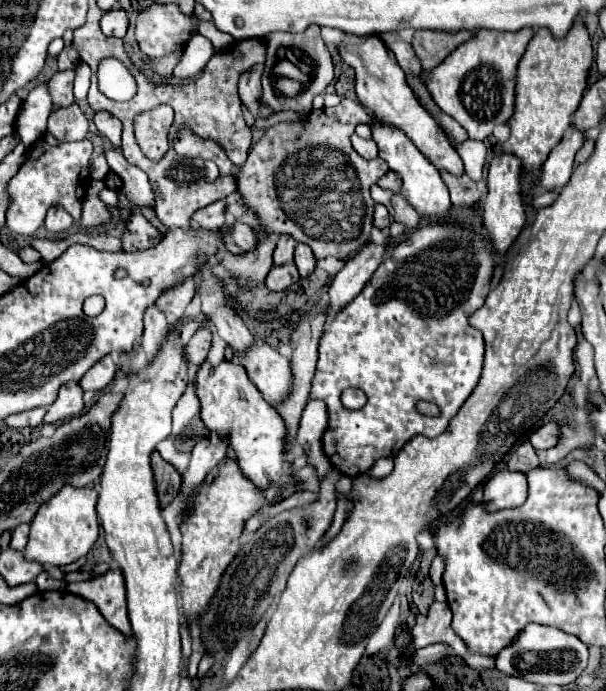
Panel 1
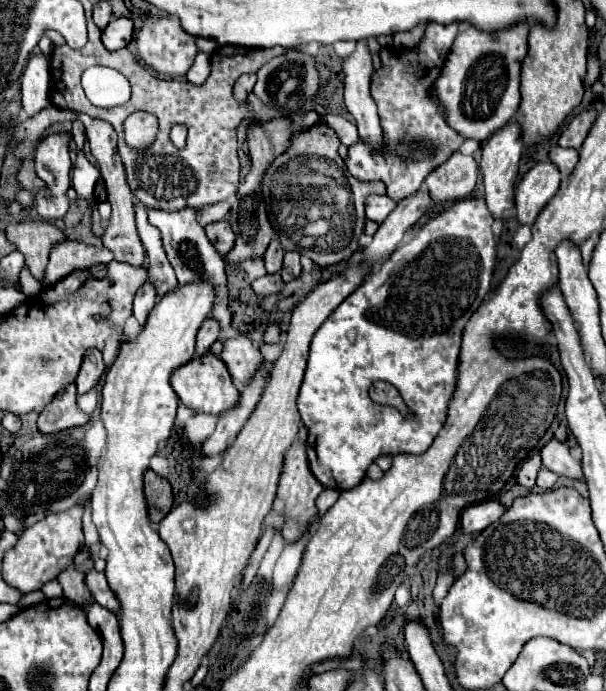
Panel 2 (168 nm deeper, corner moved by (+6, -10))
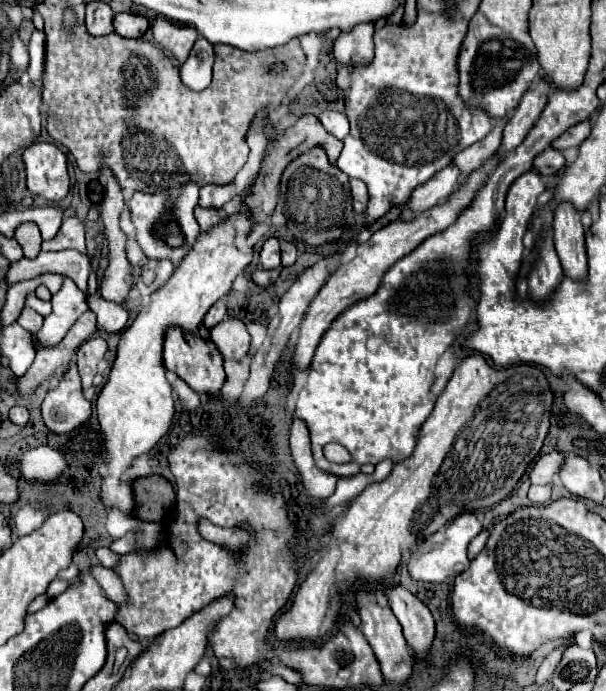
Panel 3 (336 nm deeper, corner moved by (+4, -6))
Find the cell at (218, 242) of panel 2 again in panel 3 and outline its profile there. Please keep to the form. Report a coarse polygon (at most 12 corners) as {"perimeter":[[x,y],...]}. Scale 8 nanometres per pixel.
{"perimeter":[[197,206],[195,218],[203,232],[227,220],[221,210]]}

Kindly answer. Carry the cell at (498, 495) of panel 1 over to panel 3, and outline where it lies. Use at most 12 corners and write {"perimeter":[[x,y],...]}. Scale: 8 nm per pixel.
{"perimeter":[[463,512],[417,546],[409,574],[445,582],[469,568],[467,544],[481,532]]}

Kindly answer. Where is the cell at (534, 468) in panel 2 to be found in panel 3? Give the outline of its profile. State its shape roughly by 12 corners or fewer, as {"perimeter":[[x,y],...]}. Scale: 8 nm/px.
{"perimeter":[[553,450],[535,462],[531,484],[549,484],[563,454]]}

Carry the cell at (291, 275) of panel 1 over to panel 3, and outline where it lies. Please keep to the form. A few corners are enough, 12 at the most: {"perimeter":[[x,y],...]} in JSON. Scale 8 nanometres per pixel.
{"perimeter":[[255,270],[257,286],[271,286],[279,278],[279,270]]}

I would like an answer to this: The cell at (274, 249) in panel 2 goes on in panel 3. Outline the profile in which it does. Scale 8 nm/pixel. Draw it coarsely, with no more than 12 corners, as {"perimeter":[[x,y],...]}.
{"perimeter":[[277,238],[265,240],[261,248],[263,268],[279,268],[281,252]]}

